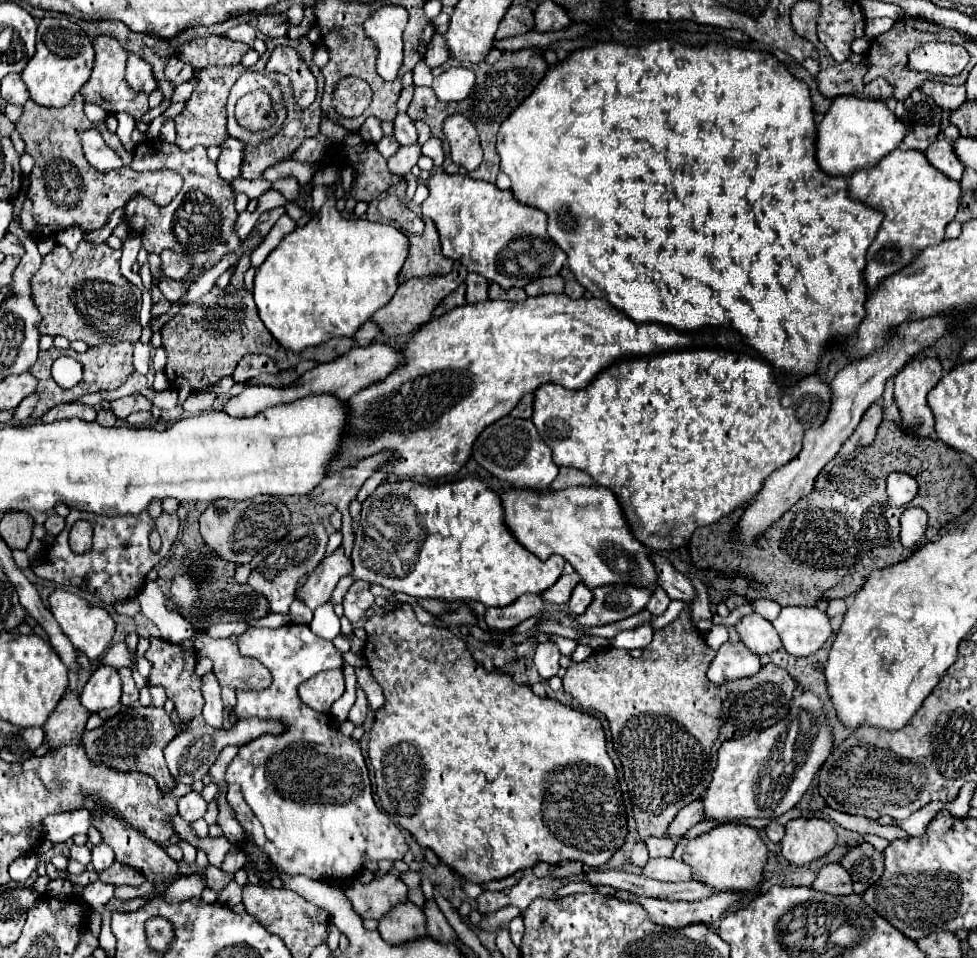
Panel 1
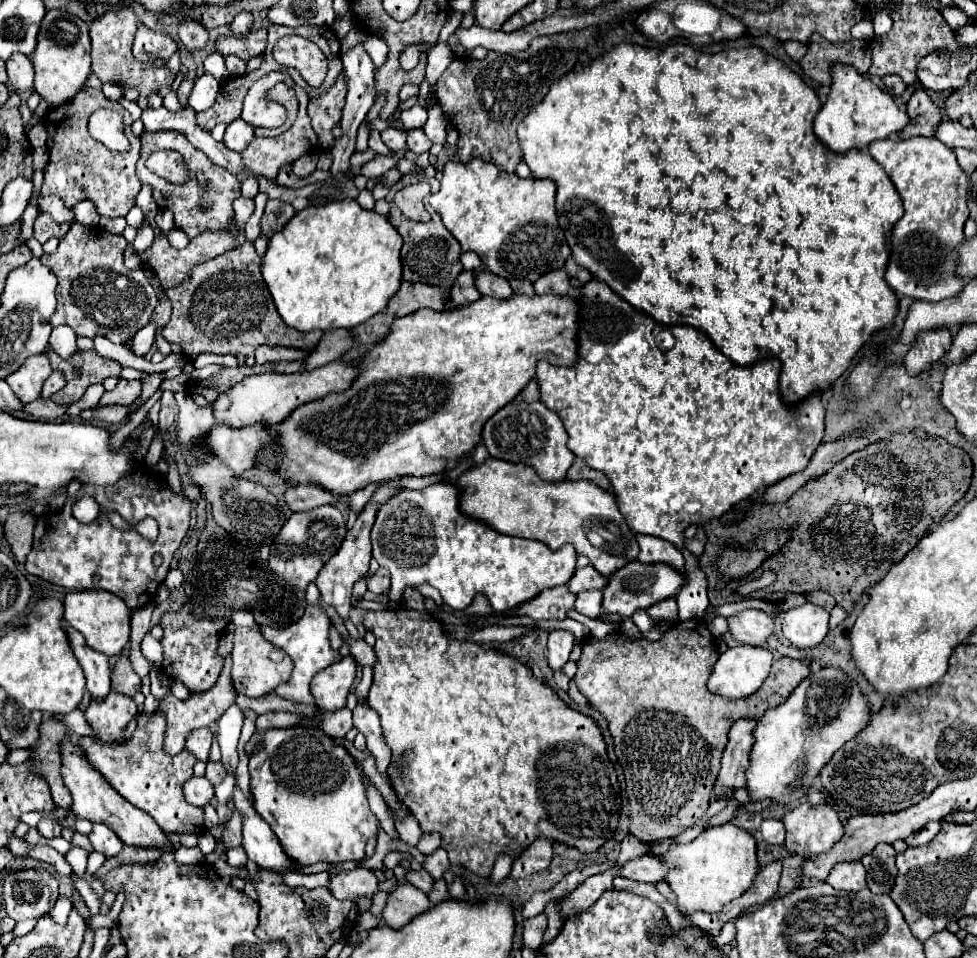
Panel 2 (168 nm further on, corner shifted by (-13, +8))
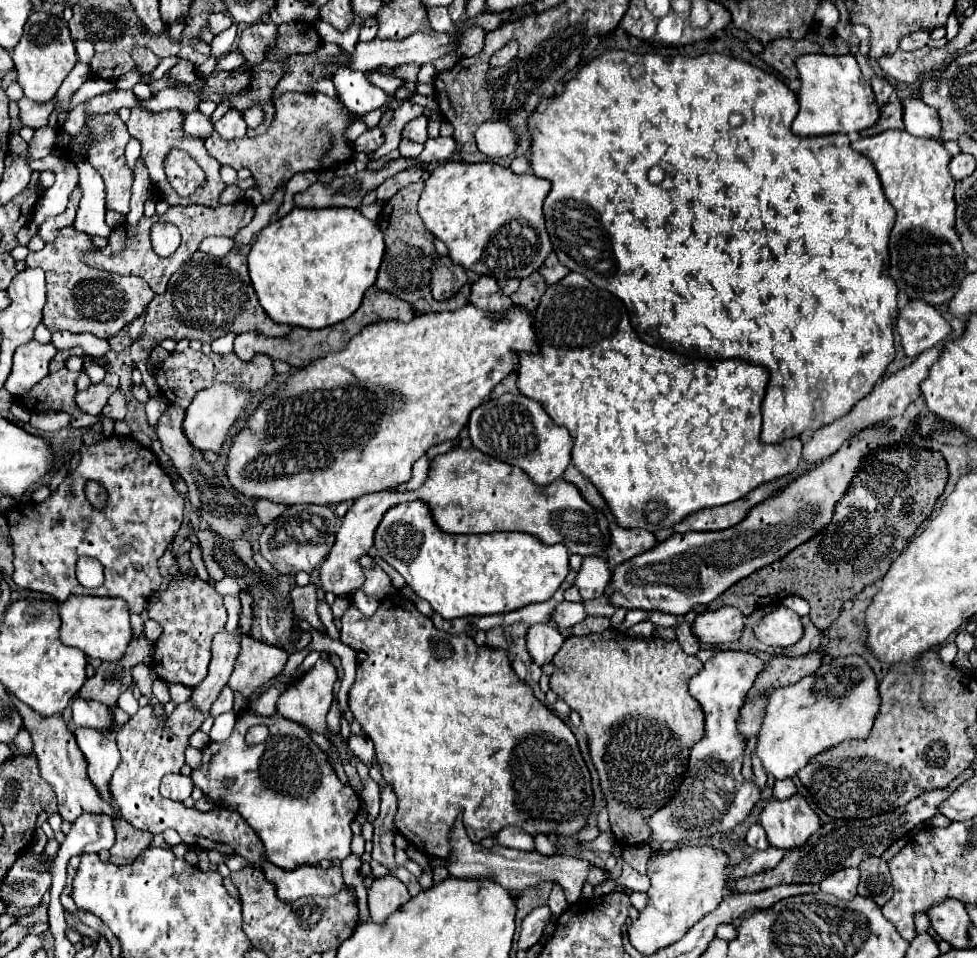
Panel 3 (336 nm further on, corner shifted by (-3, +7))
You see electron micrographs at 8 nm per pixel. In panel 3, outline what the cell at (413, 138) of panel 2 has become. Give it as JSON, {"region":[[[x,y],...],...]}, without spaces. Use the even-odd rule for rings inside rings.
{"region":[[[419,115],[417,119],[413,119],[413,121],[409,121],[407,125],[405,125],[405,129],[403,129],[403,137],[407,137],[407,139],[411,139],[411,141],[417,141],[417,143],[425,143],[429,137],[427,137],[427,123],[429,123],[429,119],[425,117],[425,115]]]}

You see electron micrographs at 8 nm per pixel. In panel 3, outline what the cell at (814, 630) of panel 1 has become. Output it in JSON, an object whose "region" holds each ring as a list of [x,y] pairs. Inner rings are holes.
{"region":[[[779,607],[753,627],[753,635],[769,647],[791,647],[803,637],[803,627],[797,613],[787,607]]]}

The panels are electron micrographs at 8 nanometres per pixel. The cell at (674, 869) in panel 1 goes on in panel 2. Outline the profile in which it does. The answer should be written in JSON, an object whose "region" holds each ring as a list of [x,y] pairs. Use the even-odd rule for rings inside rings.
{"region":[[[653,854],[639,856],[631,862],[627,862],[621,870],[621,876],[641,880],[641,882],[659,882],[659,880],[663,880],[665,874],[667,874],[667,868],[665,868],[663,860]]]}

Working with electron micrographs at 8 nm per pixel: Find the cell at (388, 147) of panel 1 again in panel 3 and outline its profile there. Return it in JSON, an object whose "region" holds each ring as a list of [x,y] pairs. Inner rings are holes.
{"region":[[[379,127],[375,129],[369,129],[365,131],[357,141],[355,141],[355,151],[365,151],[365,153],[371,153],[375,151],[377,147],[383,145],[383,131]]]}

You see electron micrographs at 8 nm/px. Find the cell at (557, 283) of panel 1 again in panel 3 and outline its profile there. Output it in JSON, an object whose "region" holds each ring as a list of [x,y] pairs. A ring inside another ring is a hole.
{"region":[[[531,273],[529,277],[521,279],[521,285],[511,295],[511,301],[517,307],[523,307],[527,311],[533,311],[539,305],[539,299],[545,293],[545,289],[547,289],[547,285],[545,285],[543,277],[539,273]]]}

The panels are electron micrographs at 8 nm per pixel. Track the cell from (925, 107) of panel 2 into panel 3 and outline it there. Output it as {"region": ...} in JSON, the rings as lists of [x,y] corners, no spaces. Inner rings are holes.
{"region":[[[891,101],[891,103],[883,105],[881,117],[879,117],[879,121],[877,121],[871,129],[877,129],[877,133],[887,131],[887,129],[903,129],[901,103],[899,103],[899,101]]]}

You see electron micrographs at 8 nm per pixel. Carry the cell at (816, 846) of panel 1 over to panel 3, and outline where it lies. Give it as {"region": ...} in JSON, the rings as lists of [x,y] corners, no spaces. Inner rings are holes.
{"region":[[[799,793],[783,801],[767,801],[759,813],[759,823],[767,833],[767,841],[779,849],[801,847],[821,827],[819,817]]]}

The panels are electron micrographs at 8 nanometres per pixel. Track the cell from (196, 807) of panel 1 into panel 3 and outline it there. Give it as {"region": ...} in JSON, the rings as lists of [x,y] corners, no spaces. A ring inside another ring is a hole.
{"region":[[[171,773],[171,775],[165,775],[163,781],[161,781],[161,787],[159,787],[161,795],[167,797],[167,799],[173,799],[173,801],[183,801],[191,795],[193,791],[193,781],[191,777],[183,775],[183,773]]]}

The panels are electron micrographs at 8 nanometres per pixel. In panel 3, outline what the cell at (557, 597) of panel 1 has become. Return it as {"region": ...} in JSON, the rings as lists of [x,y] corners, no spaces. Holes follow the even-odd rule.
{"region":[[[583,557],[583,565],[577,573],[575,579],[575,587],[579,587],[581,597],[587,599],[595,599],[605,595],[607,585],[611,581],[611,565],[607,559],[603,557]]]}

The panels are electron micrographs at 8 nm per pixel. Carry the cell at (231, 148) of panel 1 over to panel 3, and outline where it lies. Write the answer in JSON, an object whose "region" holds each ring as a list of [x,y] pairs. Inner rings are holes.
{"region":[[[231,109],[227,111],[217,123],[215,123],[215,131],[225,137],[225,139],[235,139],[235,137],[245,137],[247,131],[247,123],[241,115],[241,111]]]}

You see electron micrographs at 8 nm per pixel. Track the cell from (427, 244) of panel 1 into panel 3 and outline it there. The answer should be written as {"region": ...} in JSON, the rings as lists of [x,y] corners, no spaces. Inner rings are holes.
{"region":[[[417,181],[417,183],[411,183],[403,189],[399,189],[383,205],[383,211],[377,219],[377,223],[385,235],[385,257],[379,267],[375,287],[407,301],[413,307],[415,315],[423,315],[423,313],[431,313],[431,311],[445,311],[449,305],[449,301],[435,301],[431,297],[431,289],[425,279],[427,267],[417,265],[417,253],[433,253],[433,235],[425,229],[425,225],[421,223],[419,213],[417,213],[417,201],[419,201],[421,191],[423,191],[423,181]]]}

